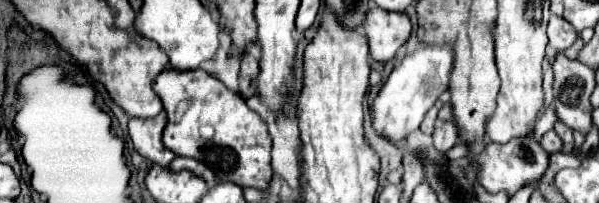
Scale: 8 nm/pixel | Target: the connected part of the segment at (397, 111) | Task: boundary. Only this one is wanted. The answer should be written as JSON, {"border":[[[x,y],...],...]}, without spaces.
{"border":[[[421,44],[415,52],[407,54],[399,64],[395,64],[379,96],[375,98],[371,114],[375,132],[397,142],[405,138],[409,132],[417,130],[427,110],[445,90],[449,90],[451,70],[453,70],[453,48],[449,44],[435,44],[435,46]]]}

